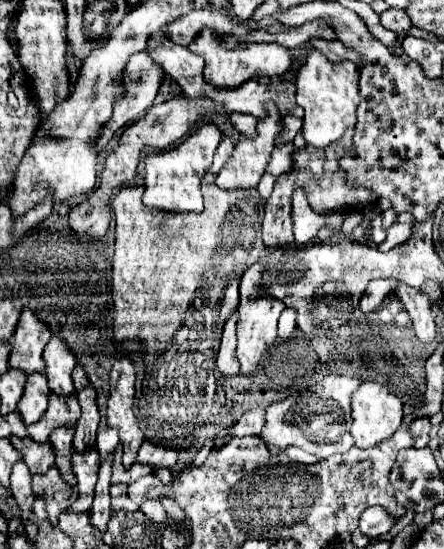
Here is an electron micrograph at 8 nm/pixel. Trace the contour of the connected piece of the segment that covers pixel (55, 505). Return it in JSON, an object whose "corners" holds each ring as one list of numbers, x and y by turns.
{"corners":[[51,467,51,471,47,471,45,475,33,475,33,493,37,497,45,499,45,507,47,507,47,513,49,513,49,523,53,527,57,525,57,517,65,509,69,509,69,505,73,503,73,491,71,491,69,499,61,499,65,487,67,487,67,483,63,483,57,467]]}

